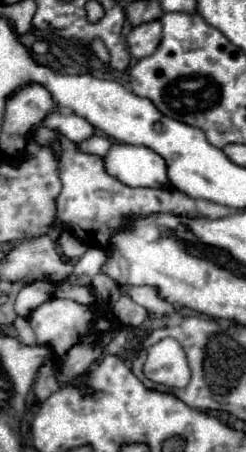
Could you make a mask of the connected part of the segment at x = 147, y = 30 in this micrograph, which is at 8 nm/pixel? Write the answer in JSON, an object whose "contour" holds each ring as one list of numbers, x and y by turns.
{"contour":[[151,21,151,23,143,23,143,25,135,27,127,35,127,43,129,43,129,51,133,57,137,57,137,59,149,57,161,43,161,23]]}

